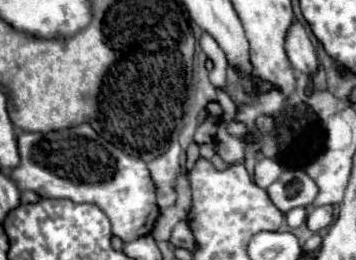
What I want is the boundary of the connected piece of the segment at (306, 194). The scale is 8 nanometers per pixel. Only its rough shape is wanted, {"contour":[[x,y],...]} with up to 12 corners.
{"contour":[[300,168],[284,170],[268,188],[280,212],[314,202],[316,182]]}

